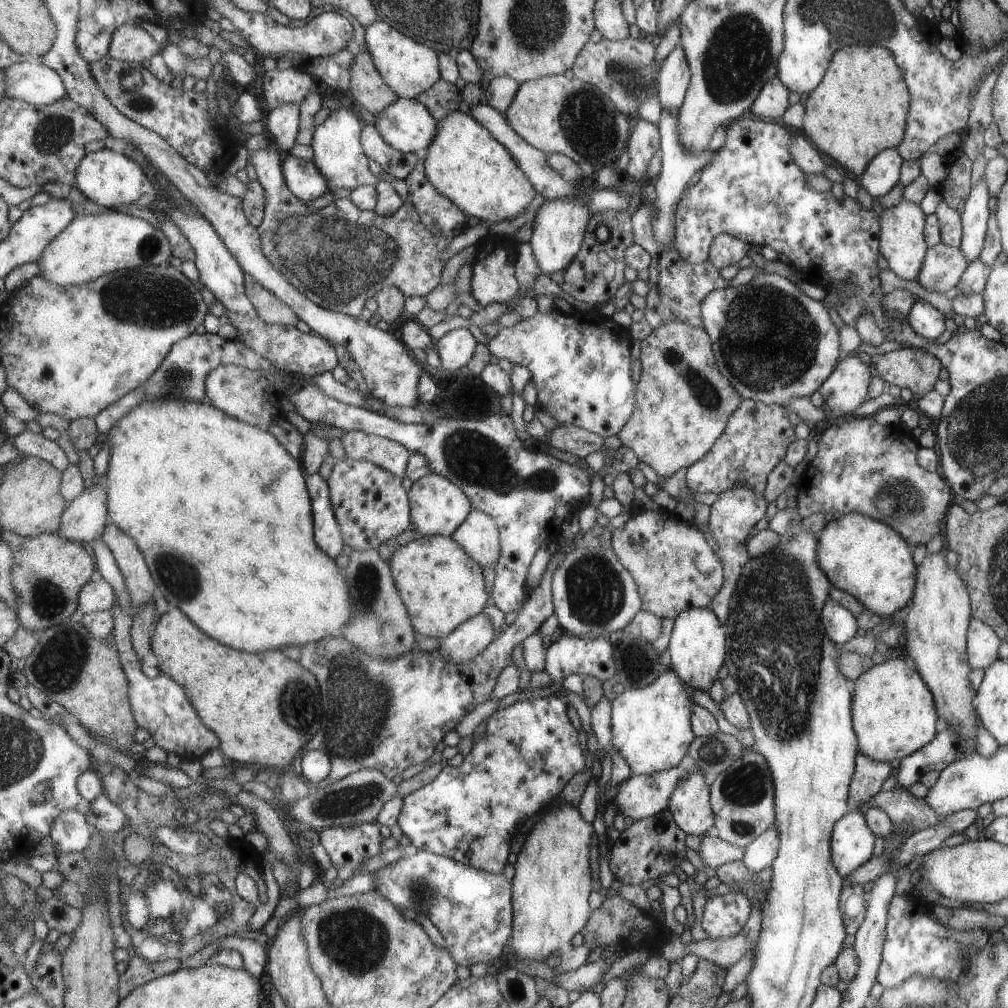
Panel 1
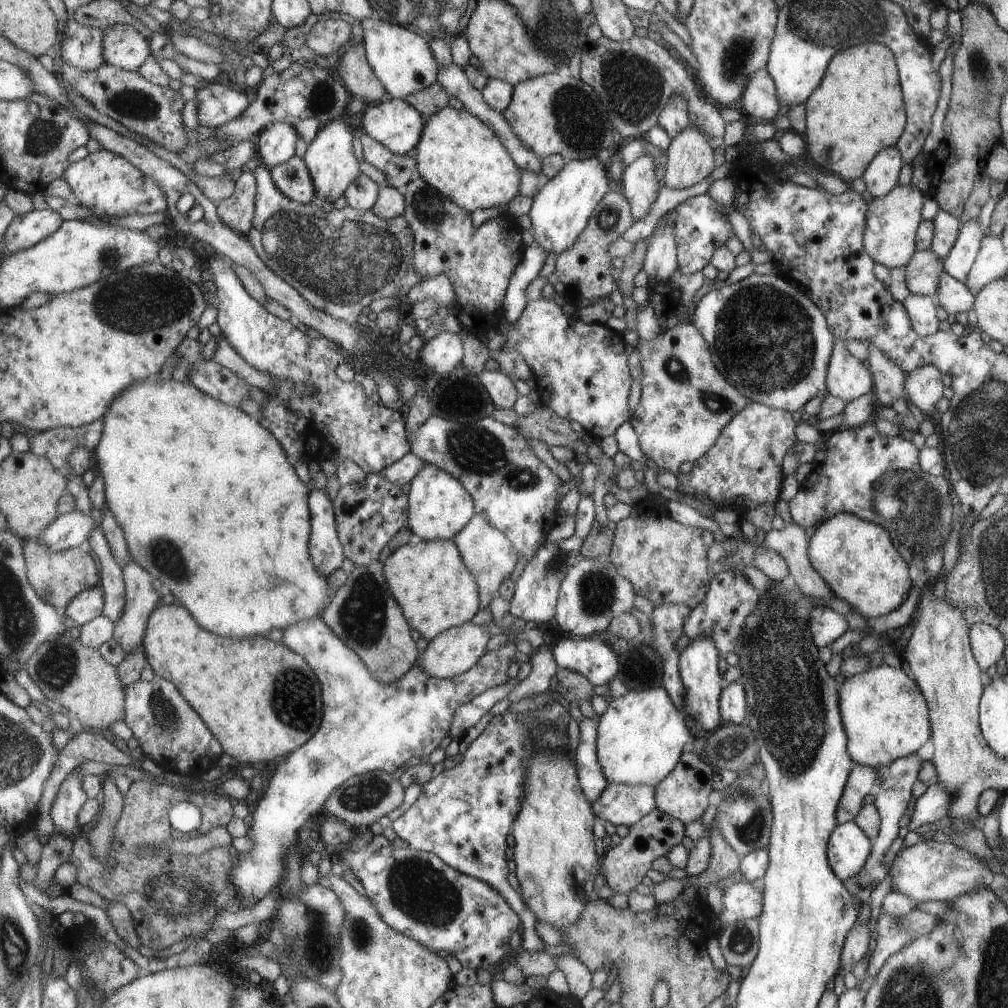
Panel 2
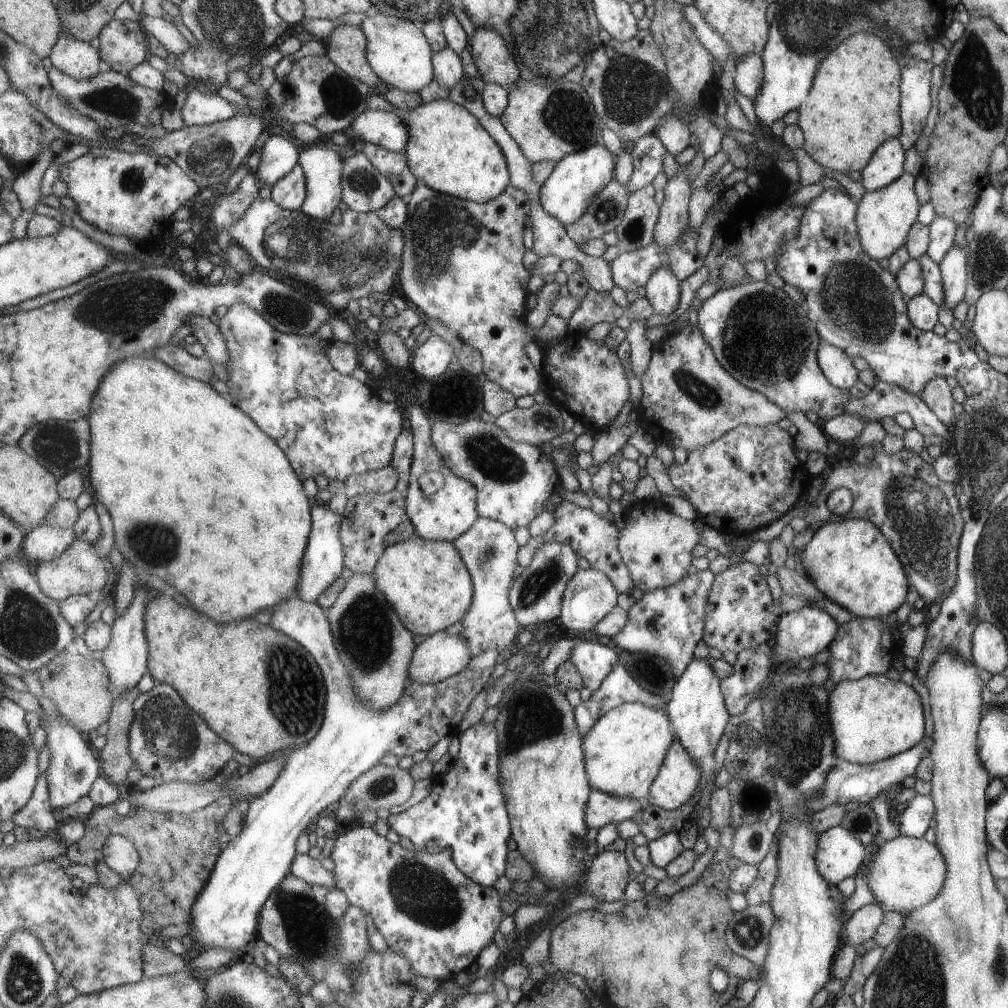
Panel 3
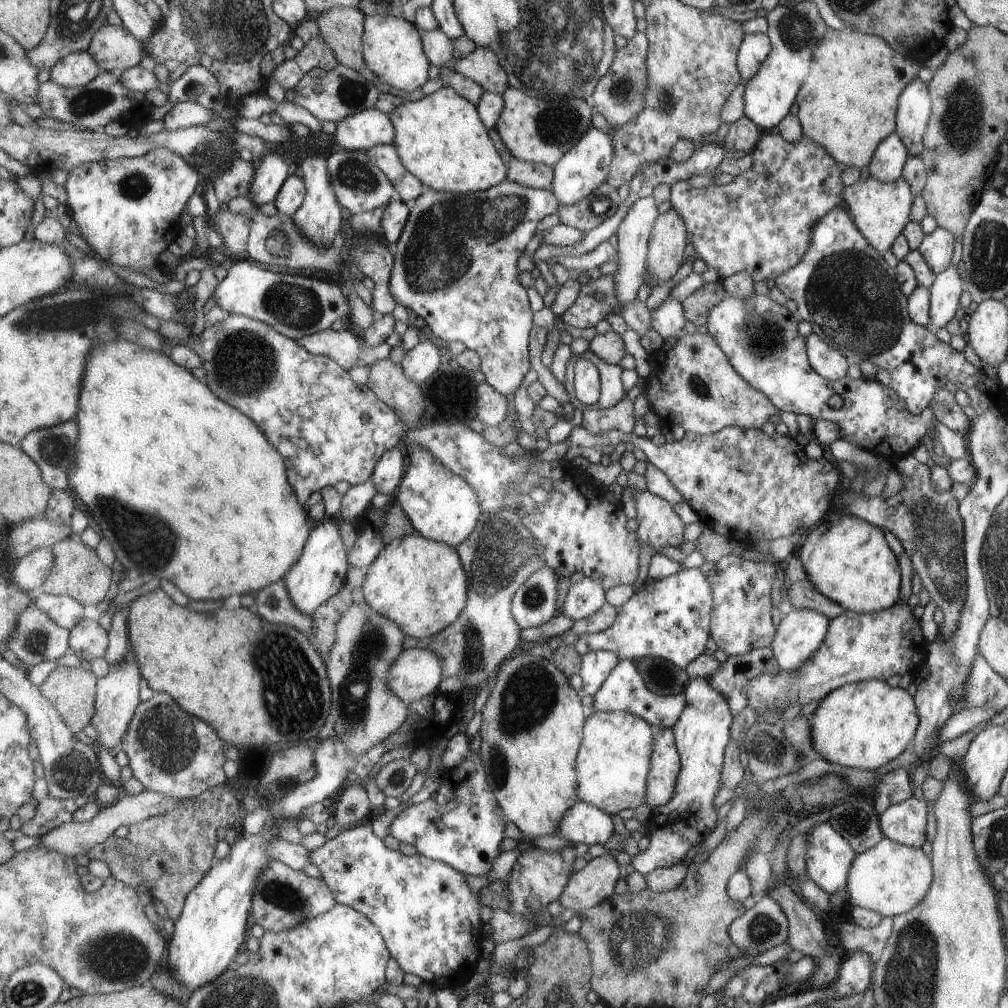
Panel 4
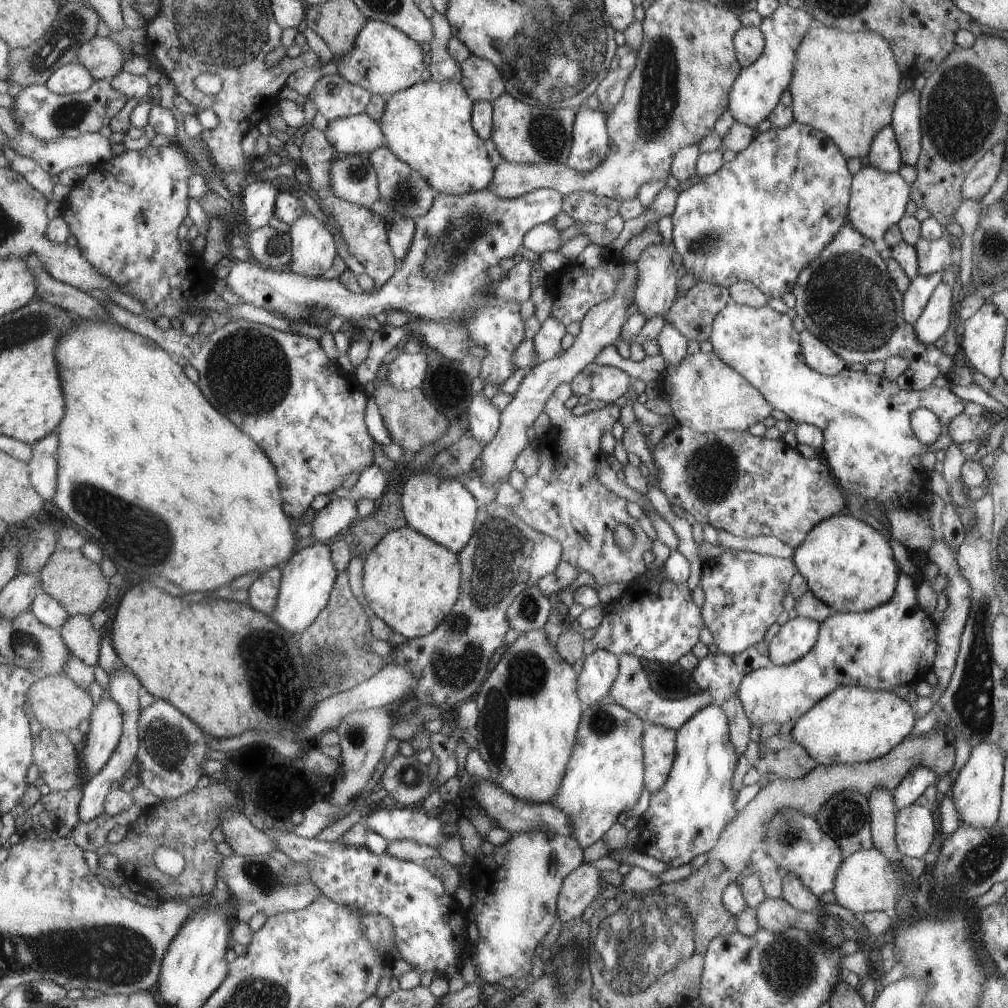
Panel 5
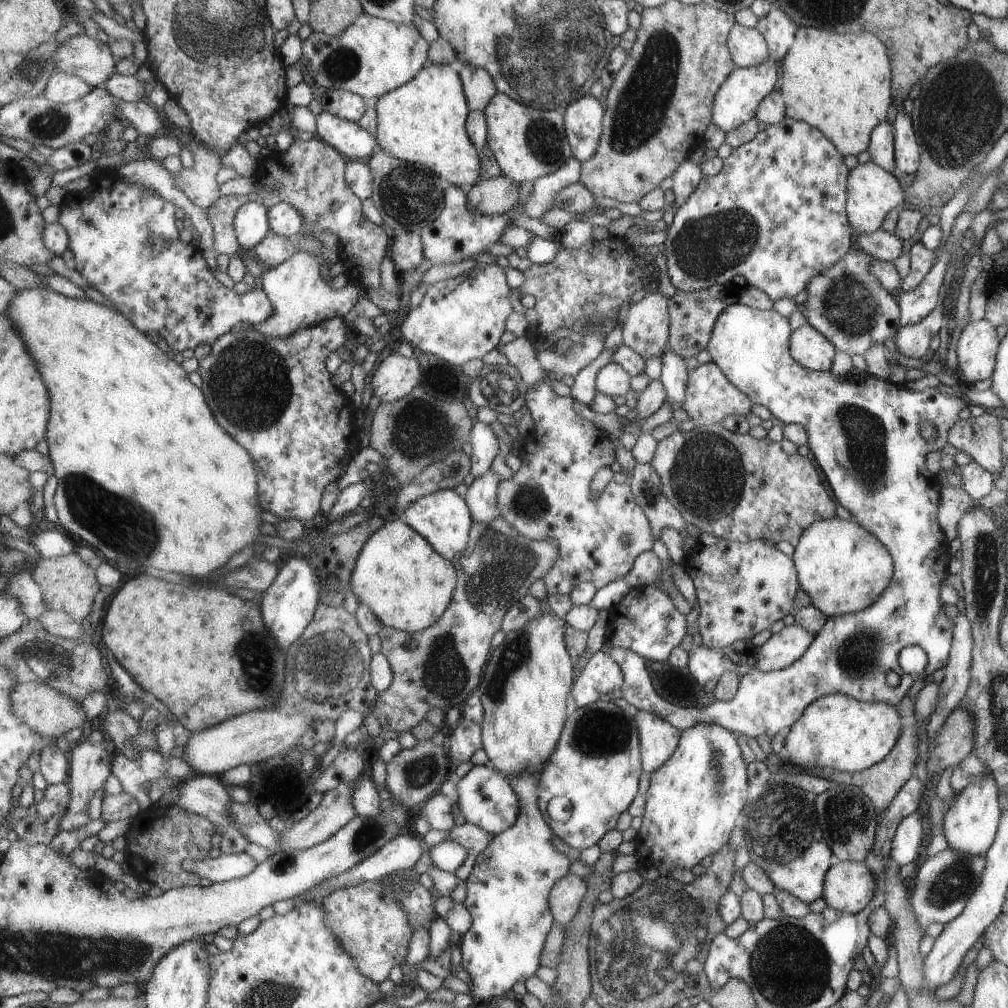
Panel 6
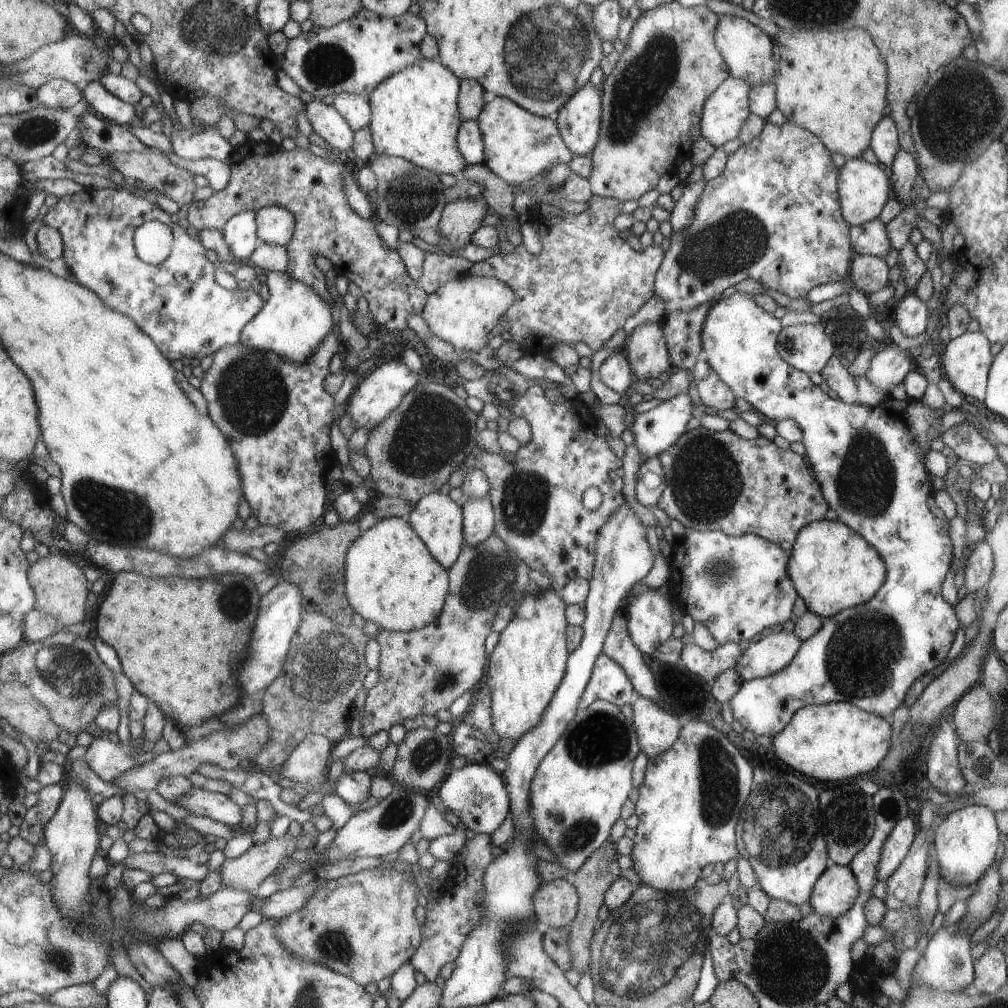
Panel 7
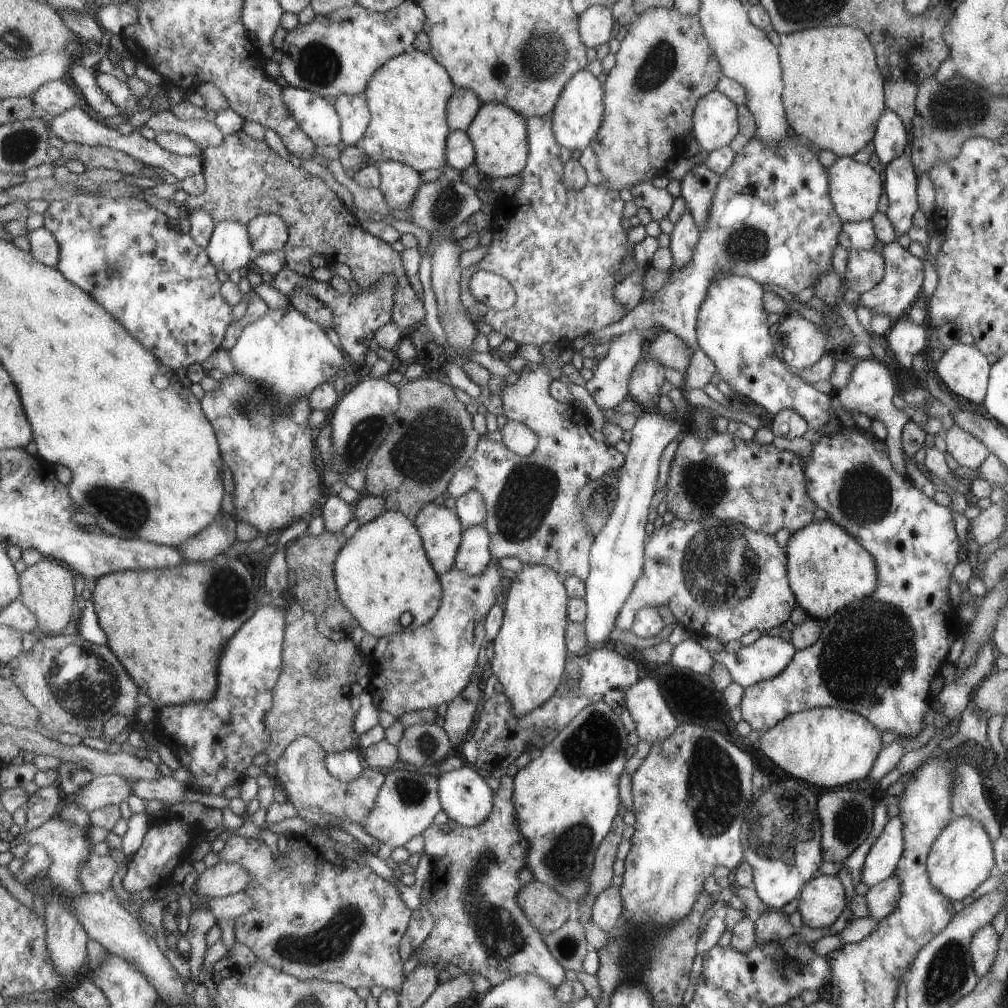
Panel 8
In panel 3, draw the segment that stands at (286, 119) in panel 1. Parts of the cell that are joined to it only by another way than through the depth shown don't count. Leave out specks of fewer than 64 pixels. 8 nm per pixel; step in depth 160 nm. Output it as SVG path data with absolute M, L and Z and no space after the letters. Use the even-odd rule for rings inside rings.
M270 136L260 152L261 159L255 175L269 188L277 185L300 162L299 143L291 136Z

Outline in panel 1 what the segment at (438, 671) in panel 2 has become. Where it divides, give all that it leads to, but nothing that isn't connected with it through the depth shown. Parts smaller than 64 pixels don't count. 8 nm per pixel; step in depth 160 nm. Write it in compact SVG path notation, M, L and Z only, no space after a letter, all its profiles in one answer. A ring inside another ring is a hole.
M480 613L441 639L439 649L445 658L461 664L477 658L498 636L491 618Z

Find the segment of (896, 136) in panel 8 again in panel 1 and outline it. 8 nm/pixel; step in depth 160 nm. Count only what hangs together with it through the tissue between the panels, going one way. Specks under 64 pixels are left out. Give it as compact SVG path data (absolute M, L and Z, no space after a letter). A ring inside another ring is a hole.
M895 147L877 152L876 157L868 164L859 178L862 190L865 190L873 200L884 196L898 182L901 163L901 156Z

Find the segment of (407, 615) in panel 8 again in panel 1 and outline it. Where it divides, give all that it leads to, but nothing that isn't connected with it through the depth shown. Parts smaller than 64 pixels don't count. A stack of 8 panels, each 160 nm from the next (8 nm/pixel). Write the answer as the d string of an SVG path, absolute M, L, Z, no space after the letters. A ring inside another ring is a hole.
M425 535L421 540L403 546L390 564L393 579L419 635L443 639L467 620L483 613L483 608L492 603L492 594L485 590L483 564L479 564L452 536Z

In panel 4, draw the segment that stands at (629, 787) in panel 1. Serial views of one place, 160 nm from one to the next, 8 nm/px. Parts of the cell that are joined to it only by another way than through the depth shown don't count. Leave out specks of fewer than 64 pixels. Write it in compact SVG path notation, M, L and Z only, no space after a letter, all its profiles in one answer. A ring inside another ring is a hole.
M577 801L565 814L556 834L583 849L591 844L603 845L611 836L612 828L608 814L593 805Z

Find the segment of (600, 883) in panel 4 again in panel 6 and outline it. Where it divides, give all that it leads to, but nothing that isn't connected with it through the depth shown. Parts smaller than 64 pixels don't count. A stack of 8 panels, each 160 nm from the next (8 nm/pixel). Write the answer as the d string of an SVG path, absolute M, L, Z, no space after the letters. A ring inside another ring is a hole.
M568 874L558 880L549 895L549 902L557 923L567 926L573 920L573 915L578 911L586 892L587 884L581 877Z

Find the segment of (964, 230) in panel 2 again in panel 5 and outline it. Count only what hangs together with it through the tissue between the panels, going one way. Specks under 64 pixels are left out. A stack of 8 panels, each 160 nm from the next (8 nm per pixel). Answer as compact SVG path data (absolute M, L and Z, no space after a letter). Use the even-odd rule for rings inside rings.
M939 282L933 288L927 305L923 308L921 315L913 322L916 330L917 340L923 344L934 344L934 342L945 334L949 321L951 320L951 287Z

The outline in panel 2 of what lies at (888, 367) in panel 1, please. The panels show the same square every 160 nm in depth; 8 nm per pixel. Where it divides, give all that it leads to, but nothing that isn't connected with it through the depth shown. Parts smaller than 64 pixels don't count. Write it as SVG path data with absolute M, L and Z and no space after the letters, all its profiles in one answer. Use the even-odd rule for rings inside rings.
M932 365L903 373L903 392L911 407L921 416L936 414L935 403L942 397L941 372Z

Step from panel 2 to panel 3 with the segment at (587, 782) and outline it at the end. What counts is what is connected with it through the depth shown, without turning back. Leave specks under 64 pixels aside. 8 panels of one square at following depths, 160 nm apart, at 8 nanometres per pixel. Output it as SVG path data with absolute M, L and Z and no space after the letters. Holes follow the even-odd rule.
M617 663L590 698L575 707L575 719L581 735L589 732L591 726L600 716L621 703L639 703L661 709L666 705L661 695L649 694L641 688L631 675Z

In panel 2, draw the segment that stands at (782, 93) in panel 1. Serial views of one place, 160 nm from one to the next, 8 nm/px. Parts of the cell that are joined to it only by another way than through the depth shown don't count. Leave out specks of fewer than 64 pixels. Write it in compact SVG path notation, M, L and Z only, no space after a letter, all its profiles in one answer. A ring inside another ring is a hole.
M765 67L749 76L751 79L740 96L741 108L753 123L772 122L780 106L772 77Z

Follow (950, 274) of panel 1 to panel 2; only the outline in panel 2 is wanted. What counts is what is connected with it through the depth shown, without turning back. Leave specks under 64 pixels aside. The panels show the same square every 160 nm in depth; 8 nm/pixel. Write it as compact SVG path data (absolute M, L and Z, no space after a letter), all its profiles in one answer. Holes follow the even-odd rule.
M931 250L916 251L903 272L909 293L933 297L937 292L939 274L945 272L944 261Z

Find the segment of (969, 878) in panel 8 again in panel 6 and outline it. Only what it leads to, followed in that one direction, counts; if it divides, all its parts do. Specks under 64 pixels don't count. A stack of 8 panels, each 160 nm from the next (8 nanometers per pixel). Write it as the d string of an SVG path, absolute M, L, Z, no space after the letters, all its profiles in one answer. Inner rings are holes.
M982 777L956 794L954 803L942 818L943 836L949 848L966 855L984 855L995 840L1000 824L999 786L991 777Z

